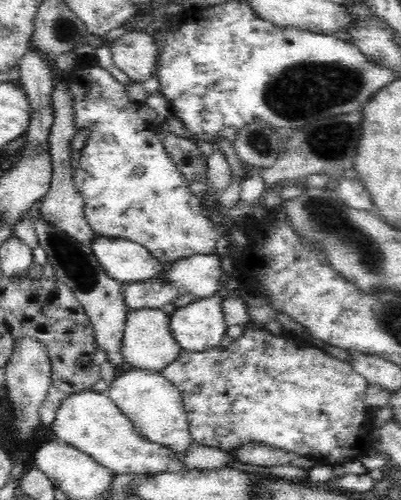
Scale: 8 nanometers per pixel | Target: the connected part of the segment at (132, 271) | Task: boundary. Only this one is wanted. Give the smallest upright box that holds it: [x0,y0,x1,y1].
[90,235,164,284]

